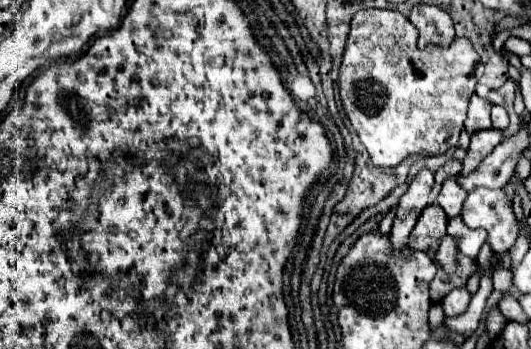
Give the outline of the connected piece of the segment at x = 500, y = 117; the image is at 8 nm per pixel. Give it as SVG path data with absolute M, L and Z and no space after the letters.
M493 105L493 109L491 109L491 119L493 119L493 127L495 127L495 129L507 129L507 125L509 125L509 115L507 115L507 111L505 111L503 107L499 107L499 105Z

